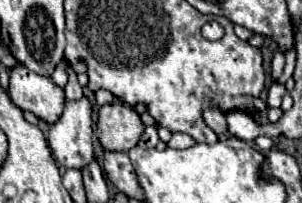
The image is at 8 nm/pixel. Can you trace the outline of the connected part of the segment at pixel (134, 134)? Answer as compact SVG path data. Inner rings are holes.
M120 101L102 105L98 109L96 127L98 139L106 151L130 151L144 133L138 113Z

